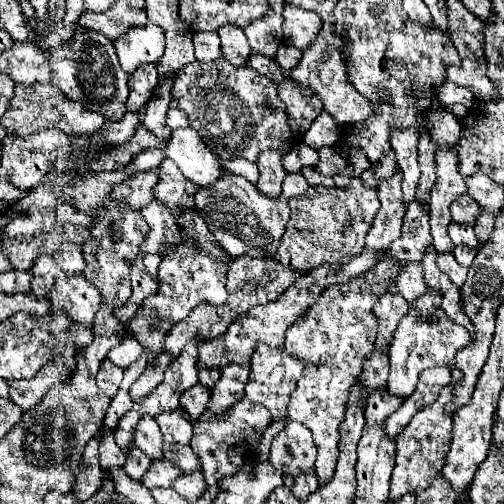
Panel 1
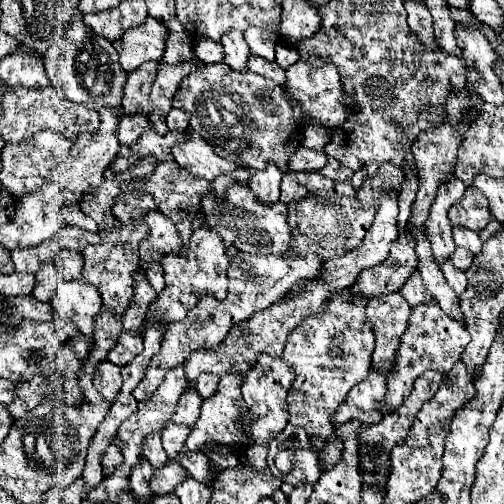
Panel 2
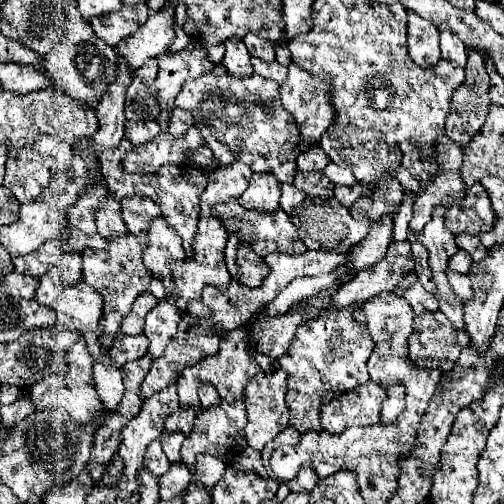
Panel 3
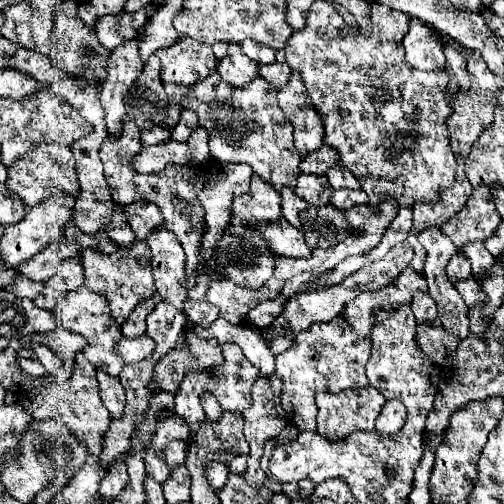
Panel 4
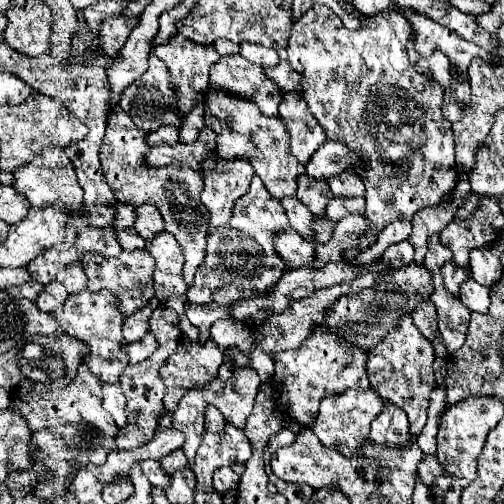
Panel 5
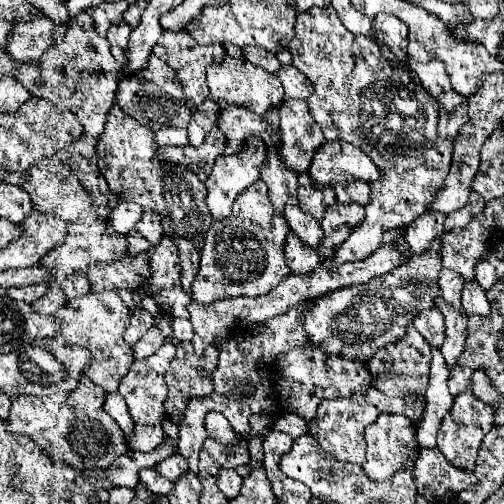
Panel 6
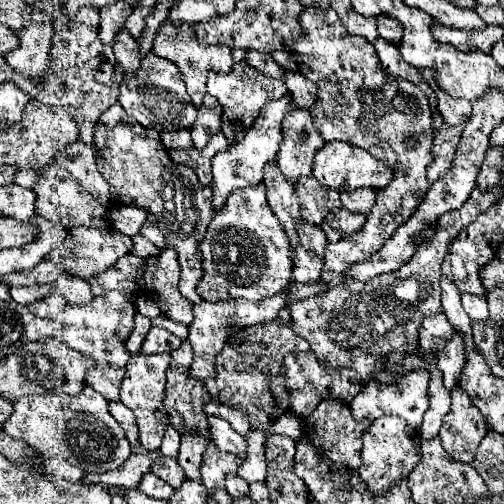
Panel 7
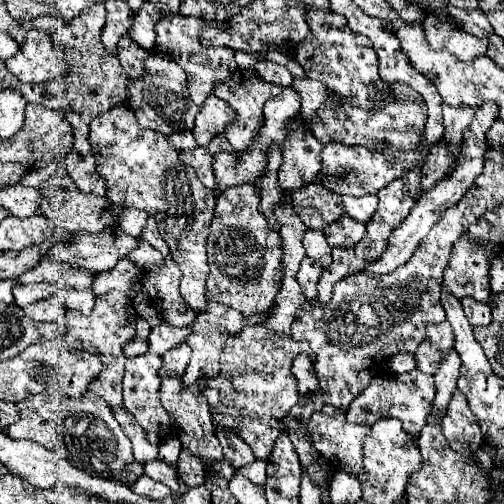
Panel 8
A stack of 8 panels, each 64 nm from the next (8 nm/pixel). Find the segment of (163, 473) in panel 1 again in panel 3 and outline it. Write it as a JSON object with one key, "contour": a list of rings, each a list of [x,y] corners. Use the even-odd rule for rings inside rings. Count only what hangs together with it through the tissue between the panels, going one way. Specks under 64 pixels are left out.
{"contour":[[[174,462],[170,464],[170,470],[158,478],[158,486],[160,486],[160,498],[164,500],[172,500],[176,496],[180,496],[180,492],[184,492],[184,488],[190,482],[190,472],[184,466],[184,462]]]}

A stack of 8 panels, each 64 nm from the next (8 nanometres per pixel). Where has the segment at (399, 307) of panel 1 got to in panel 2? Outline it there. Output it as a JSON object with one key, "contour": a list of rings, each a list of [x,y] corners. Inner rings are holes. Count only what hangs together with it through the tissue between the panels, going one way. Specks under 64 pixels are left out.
{"contour":[[[398,292],[374,296],[368,302],[366,316],[372,322],[376,336],[376,350],[372,356],[372,364],[378,370],[390,372],[394,366],[394,354],[400,344],[400,336],[408,326],[410,306]]]}

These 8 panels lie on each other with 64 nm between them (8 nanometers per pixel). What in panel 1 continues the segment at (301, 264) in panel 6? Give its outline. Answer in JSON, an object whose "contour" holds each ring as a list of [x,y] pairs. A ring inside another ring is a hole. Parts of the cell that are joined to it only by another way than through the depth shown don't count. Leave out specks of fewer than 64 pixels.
{"contour":[[[222,170],[214,184],[204,186],[194,194],[194,202],[196,212],[200,212],[210,232],[216,232],[220,244],[224,244],[232,256],[248,254],[252,258],[268,258],[276,254],[288,222],[288,200],[284,200],[284,196],[262,196],[246,178]]]}

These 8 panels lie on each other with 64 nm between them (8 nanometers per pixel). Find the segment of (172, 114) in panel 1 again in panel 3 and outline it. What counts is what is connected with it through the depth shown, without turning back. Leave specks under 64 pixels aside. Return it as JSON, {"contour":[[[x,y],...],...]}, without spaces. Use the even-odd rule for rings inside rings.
{"contour":[[[174,108],[172,114],[170,114],[170,120],[168,120],[168,132],[180,136],[180,134],[184,134],[192,124],[194,124],[194,120],[192,120],[192,114],[190,114],[190,112],[184,112],[184,110],[180,110],[180,108]]]}

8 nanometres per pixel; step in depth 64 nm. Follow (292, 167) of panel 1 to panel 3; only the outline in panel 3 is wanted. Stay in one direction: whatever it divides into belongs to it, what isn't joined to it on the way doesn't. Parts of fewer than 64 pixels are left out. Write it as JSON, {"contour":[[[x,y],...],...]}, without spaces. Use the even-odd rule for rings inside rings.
{"contour":[[[312,146],[300,152],[300,156],[296,158],[296,168],[300,172],[322,172],[328,162],[330,162],[328,154],[322,148]]]}

